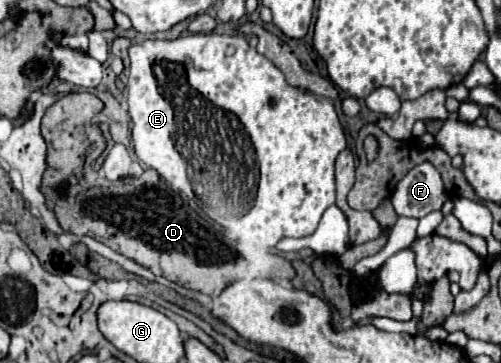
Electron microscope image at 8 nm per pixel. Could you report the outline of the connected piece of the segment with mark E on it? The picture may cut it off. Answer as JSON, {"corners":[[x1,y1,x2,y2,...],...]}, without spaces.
{"corners":[[184,34,174,40,144,40,140,44,130,46,130,82,128,82,128,114,132,120,132,144,134,152,140,162,148,168,154,168,174,190,184,192,190,200,198,202,200,208,226,230,234,232,236,236,262,244,262,246,276,246,282,238,300,238,310,236,324,210,334,204,334,160,340,150,346,148,346,136,340,126,338,114,334,104,324,98,316,98,308,92,302,92,290,86,284,74,262,54,256,52,248,44,244,36,226,36,226,34]]}

